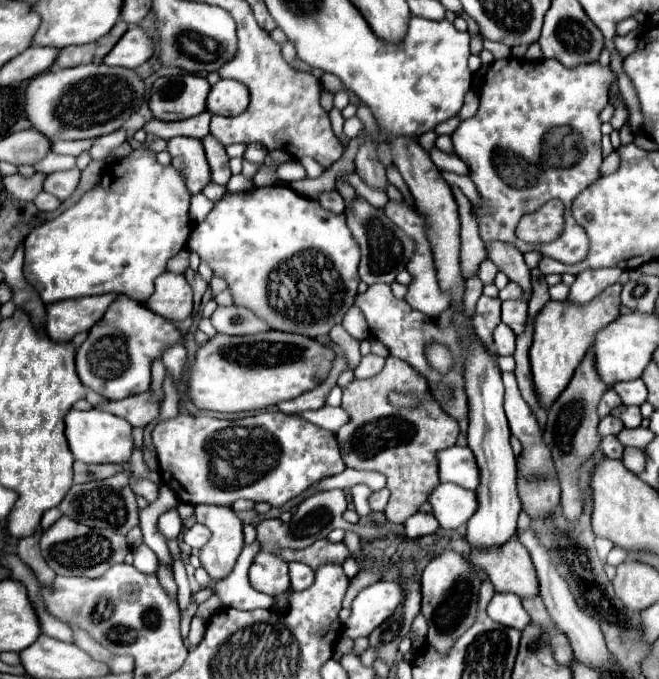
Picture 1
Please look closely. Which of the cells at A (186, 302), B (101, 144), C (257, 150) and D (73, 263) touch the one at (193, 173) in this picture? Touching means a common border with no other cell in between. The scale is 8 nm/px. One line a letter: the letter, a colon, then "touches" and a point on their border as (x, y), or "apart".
A: apart
B: apart
C: apart
D: touches (182, 177)

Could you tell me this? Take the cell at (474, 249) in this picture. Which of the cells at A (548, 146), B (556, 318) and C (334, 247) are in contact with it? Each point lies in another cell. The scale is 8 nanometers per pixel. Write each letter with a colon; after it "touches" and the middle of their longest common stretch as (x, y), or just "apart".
A: touches (477, 225)
B: apart
C: apart

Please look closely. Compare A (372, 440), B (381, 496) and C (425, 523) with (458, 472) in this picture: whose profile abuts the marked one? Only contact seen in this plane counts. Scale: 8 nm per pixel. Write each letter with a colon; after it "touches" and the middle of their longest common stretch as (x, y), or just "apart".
A: touches (437, 460)
B: apart
C: apart

